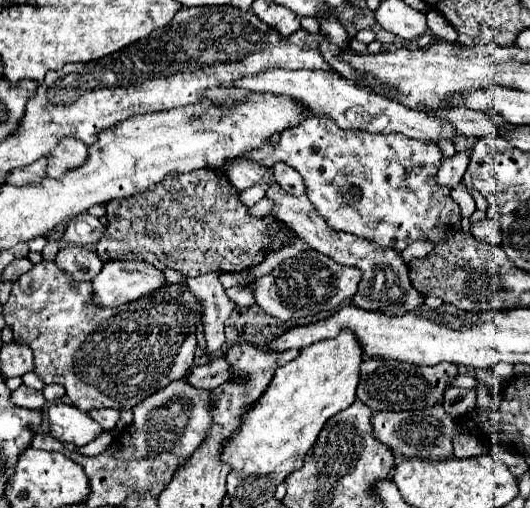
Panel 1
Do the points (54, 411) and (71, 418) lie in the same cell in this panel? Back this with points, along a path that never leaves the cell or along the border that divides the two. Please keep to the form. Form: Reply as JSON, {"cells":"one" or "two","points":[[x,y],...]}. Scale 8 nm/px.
{"cells":"one","points":[[64,421]]}

